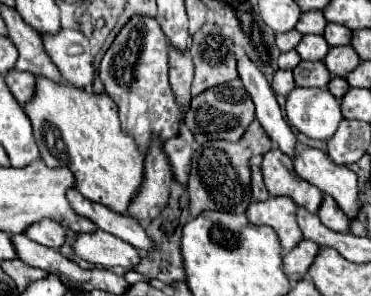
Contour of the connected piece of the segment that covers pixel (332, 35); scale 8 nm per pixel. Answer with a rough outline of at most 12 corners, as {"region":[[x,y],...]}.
{"region":[[328,23],[324,39],[330,47],[350,45],[352,31],[338,23]]}

